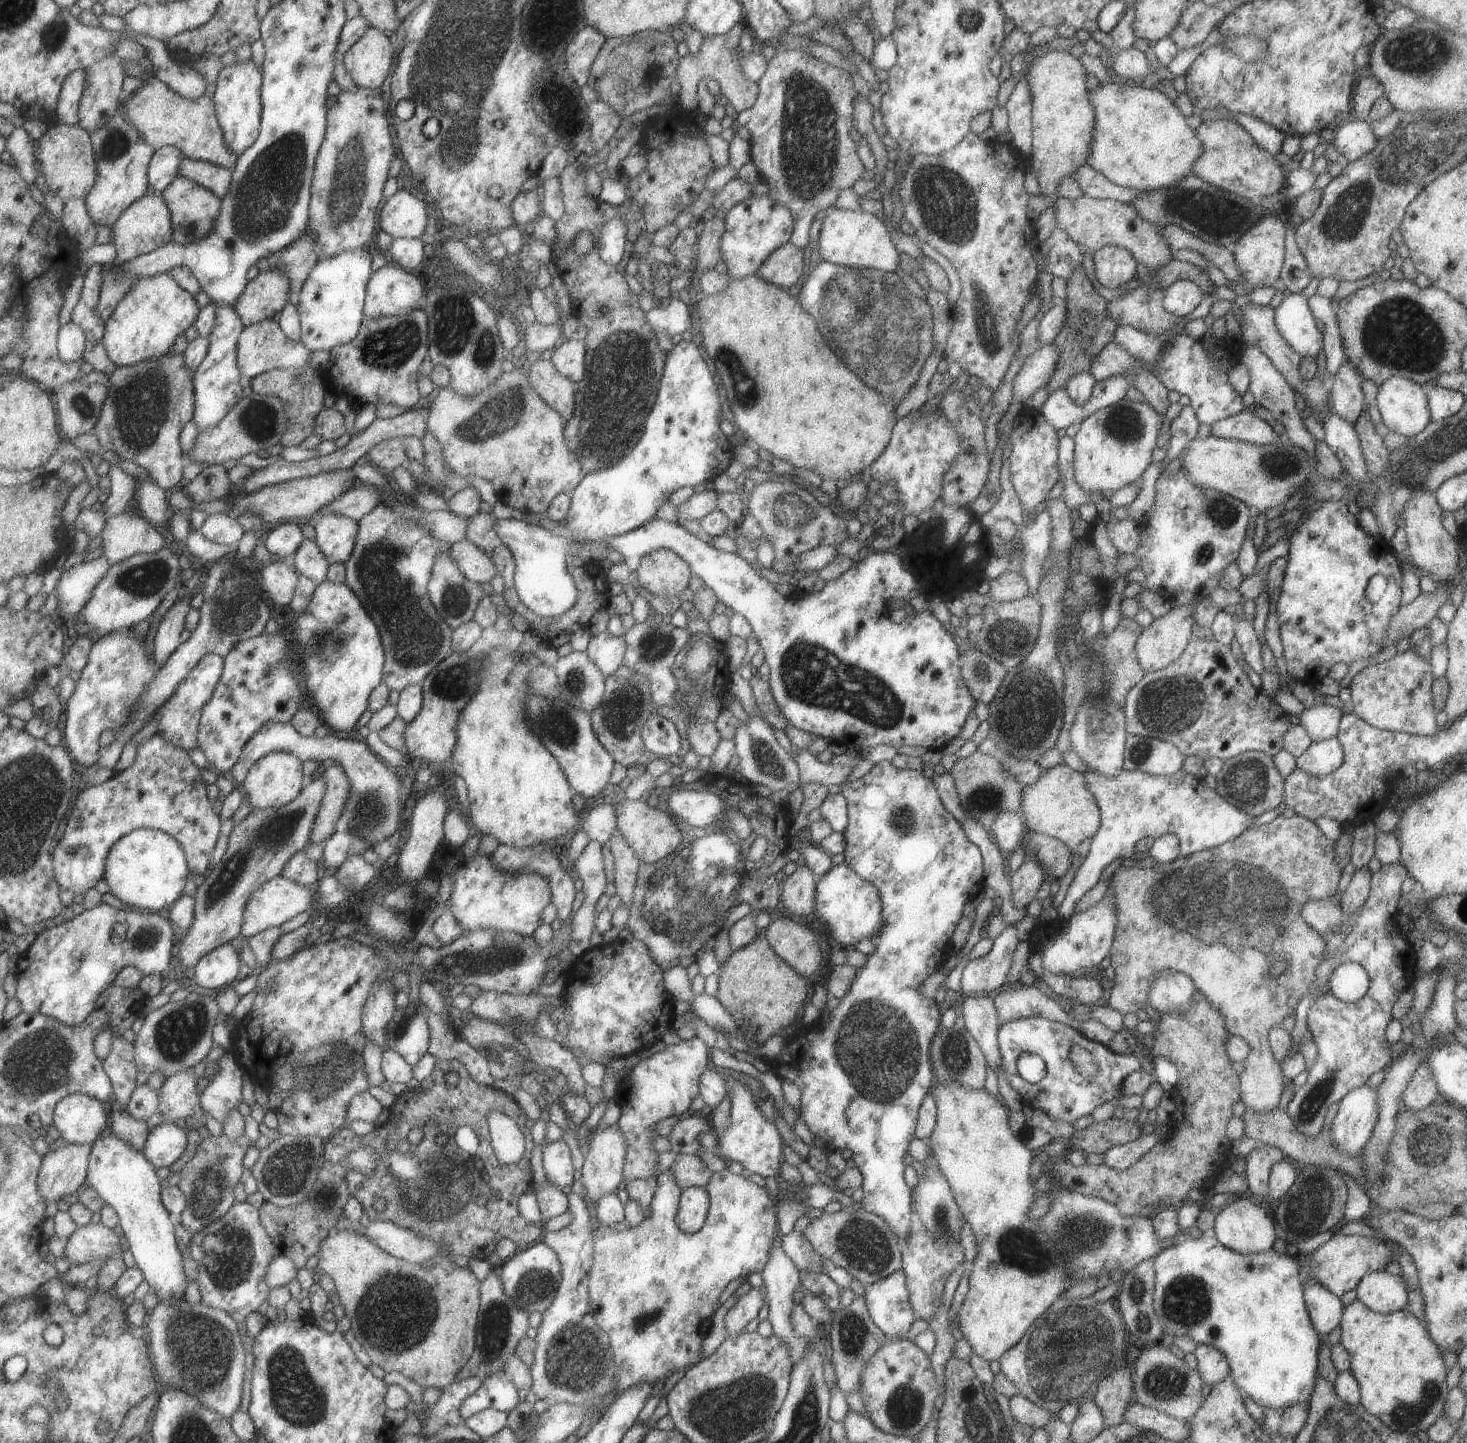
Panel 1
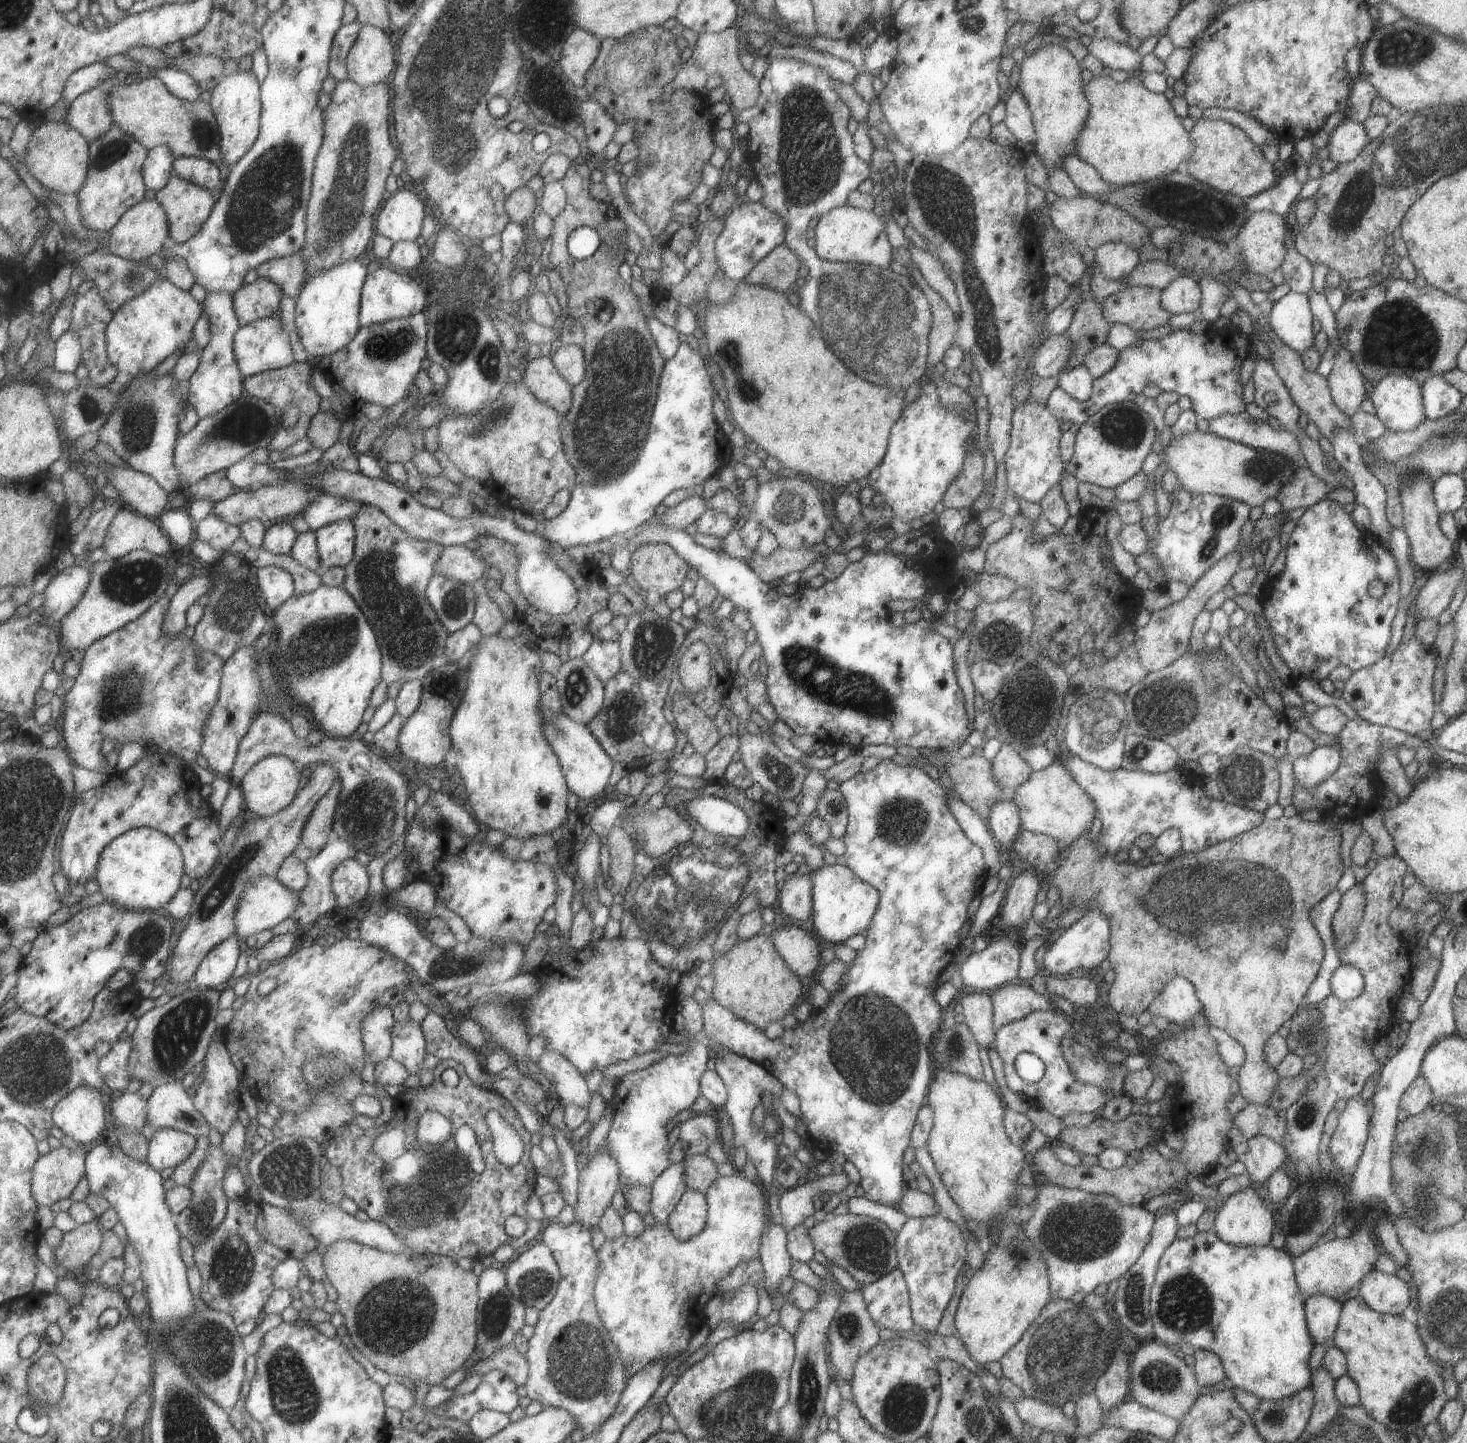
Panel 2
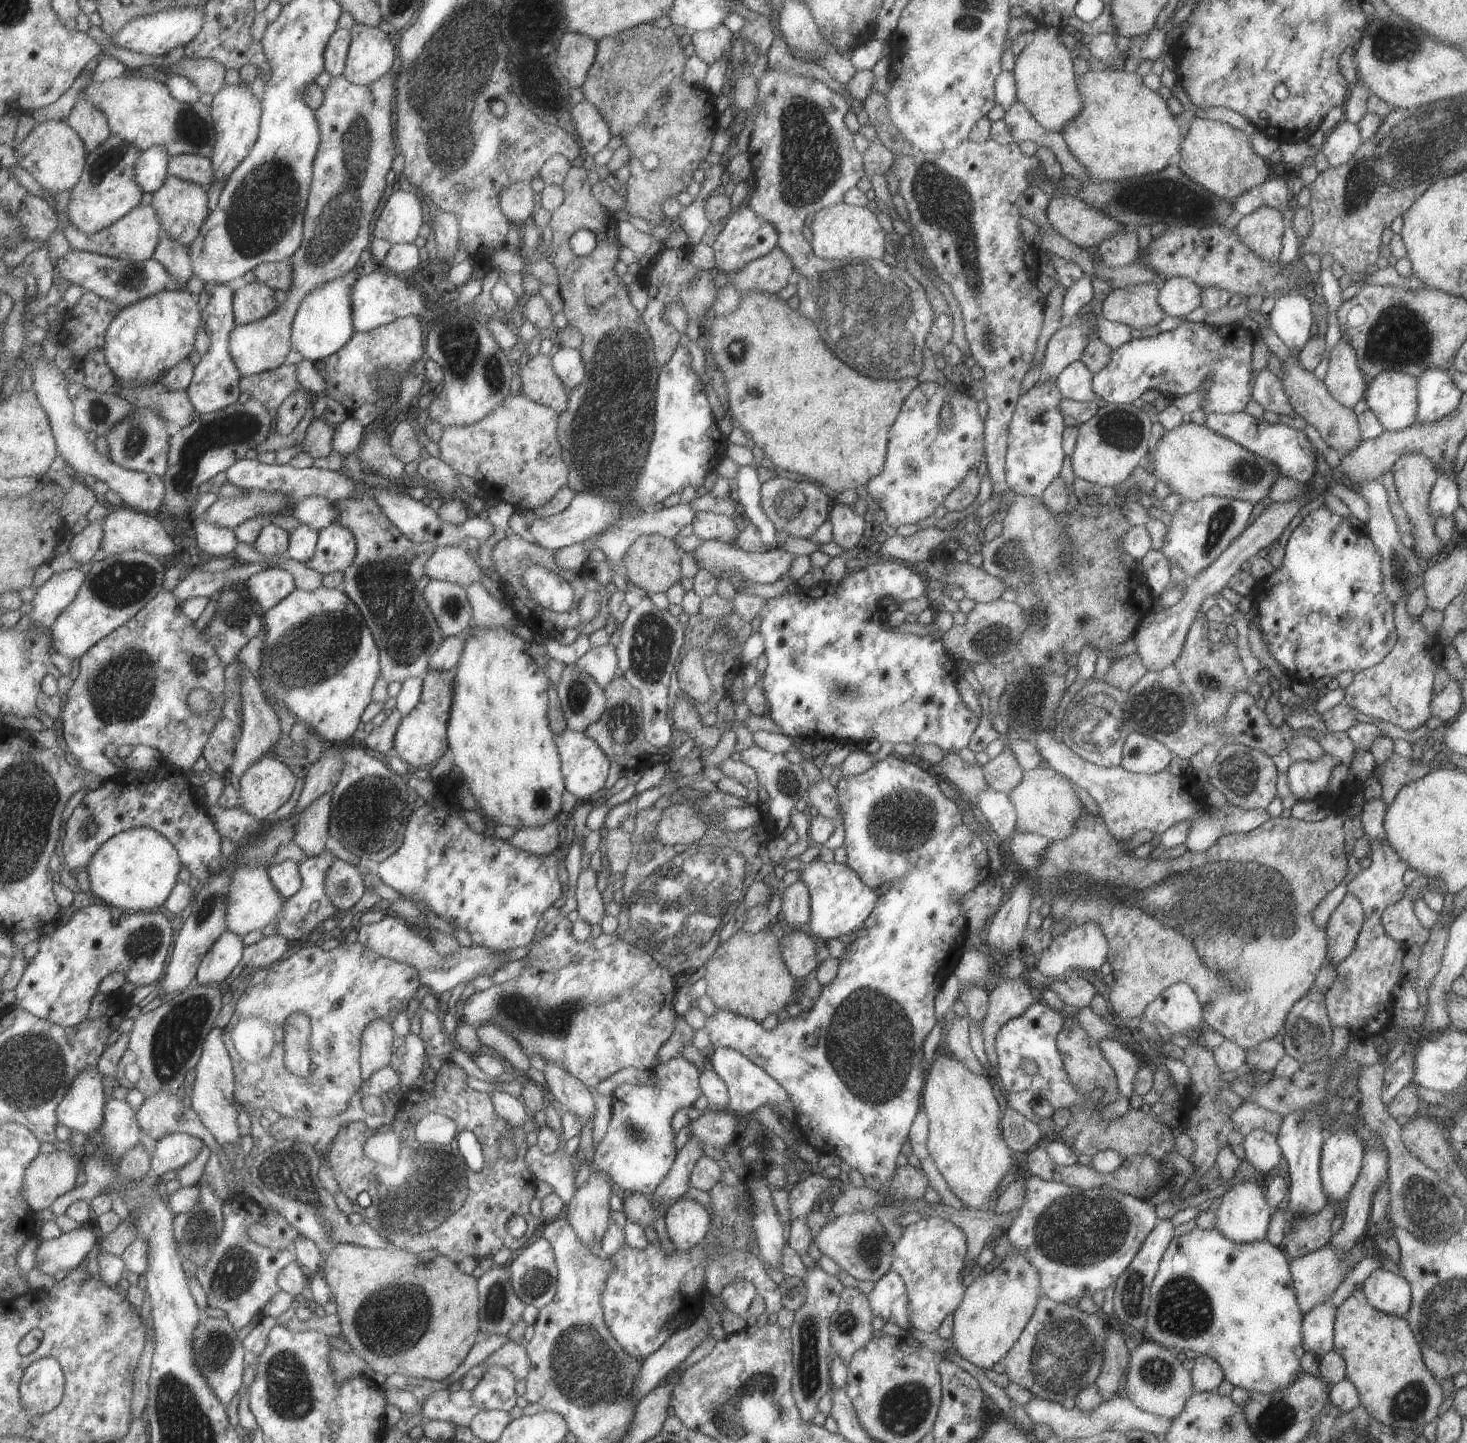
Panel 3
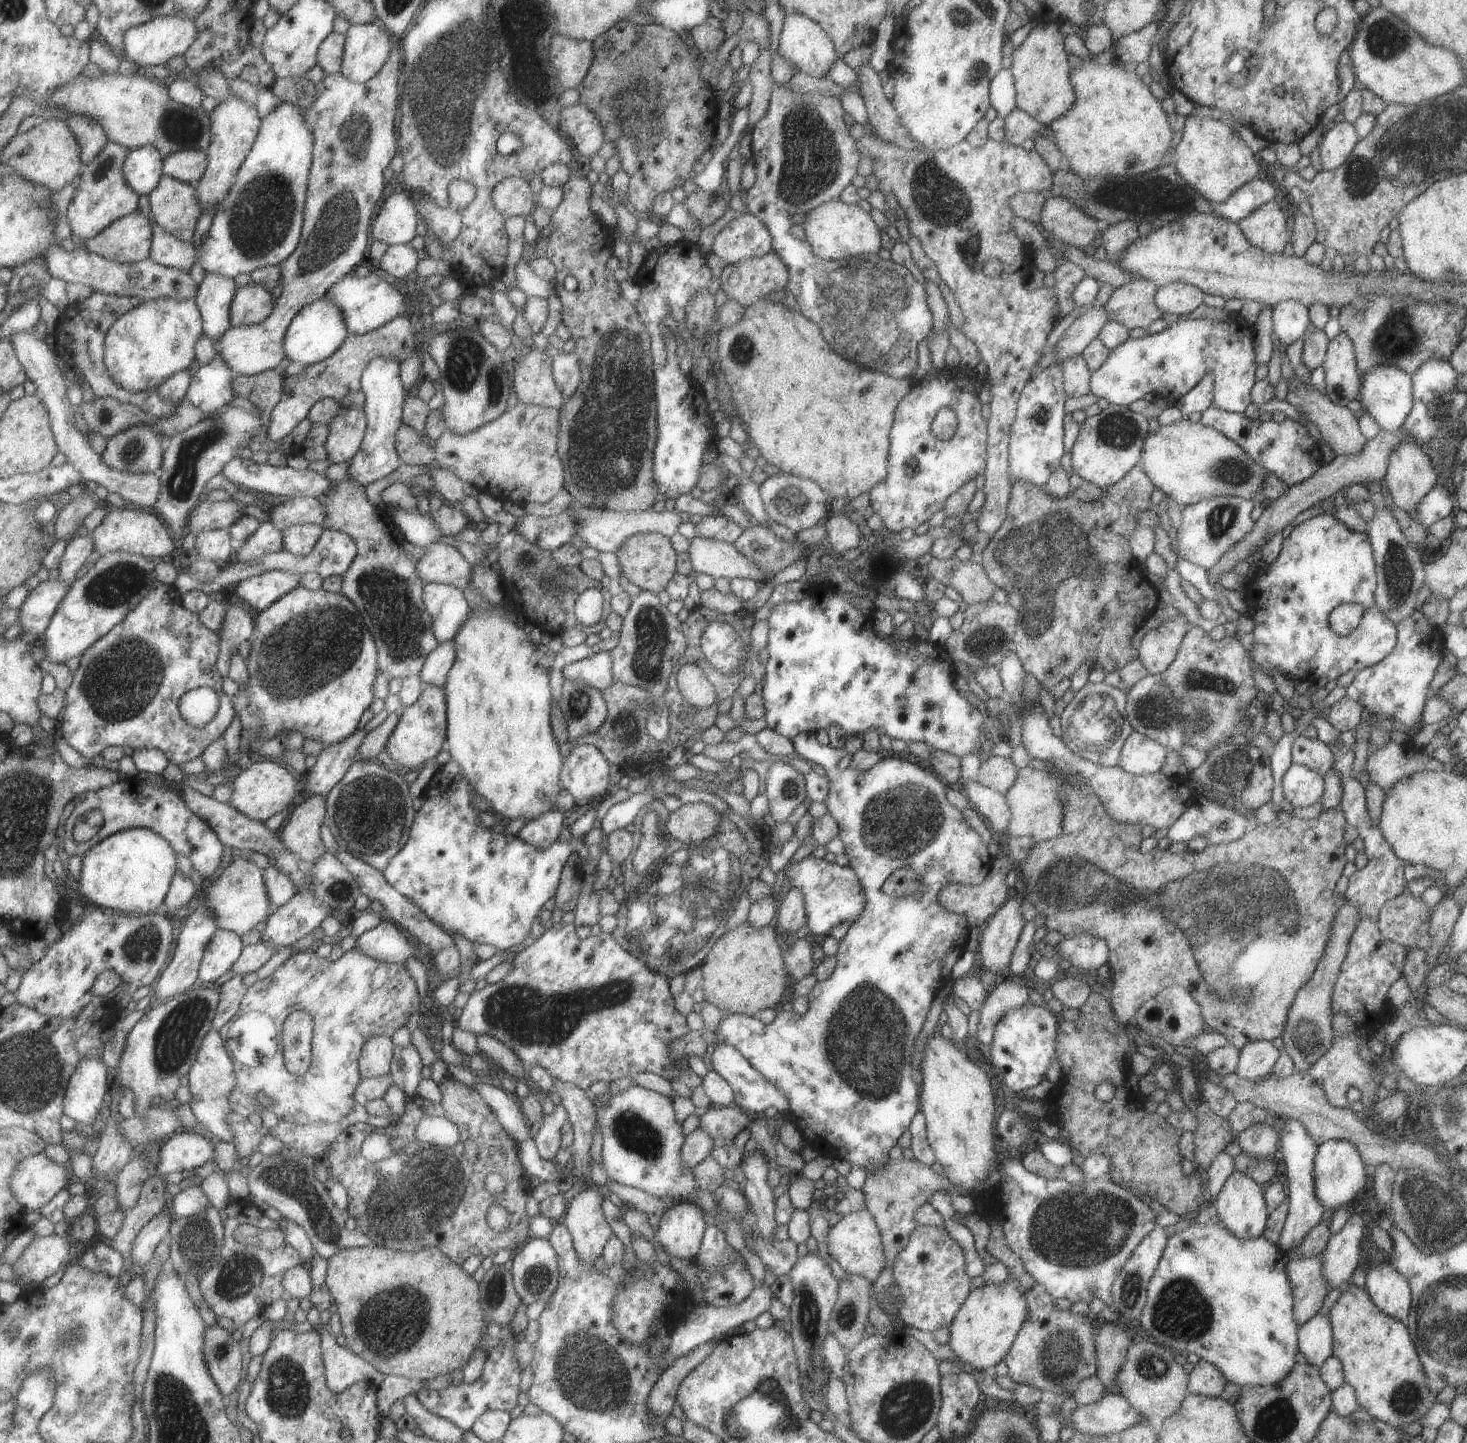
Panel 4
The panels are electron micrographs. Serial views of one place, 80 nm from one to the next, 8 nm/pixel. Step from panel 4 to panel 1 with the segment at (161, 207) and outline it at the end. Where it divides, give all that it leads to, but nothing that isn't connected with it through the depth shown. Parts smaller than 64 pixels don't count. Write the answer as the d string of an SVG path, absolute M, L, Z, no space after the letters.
M181 175L162 194L165 202L171 208L171 214L173 214L174 241L189 246L189 244L199 242L201 238L211 236L213 226L217 224L223 206L223 200L215 192L211 192L209 188L201 186L199 182Z

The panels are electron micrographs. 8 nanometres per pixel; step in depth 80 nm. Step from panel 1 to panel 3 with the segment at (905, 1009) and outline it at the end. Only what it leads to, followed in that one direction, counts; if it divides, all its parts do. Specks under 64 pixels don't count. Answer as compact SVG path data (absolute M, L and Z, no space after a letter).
M887 756L885 760L872 765L865 772L853 776L842 776L834 787L839 798L839 814L843 820L844 840L843 847L846 851L845 865L871 890L879 889L881 884L889 884L889 890L877 896L871 914L865 918L865 922L853 932L855 940L851 944L845 945L845 953L839 960L839 970L835 978L821 988L819 996L815 998L813 1007L809 1012L799 1013L797 1016L777 1022L775 1030L767 1030L764 1023L753 1019L737 1016L728 1011L715 1010L713 1016L707 1016L704 1021L704 1028L709 1034L709 1042L716 1049L717 1047L727 1047L743 1054L755 1066L759 1066L763 1072L768 1074L779 1086L783 1087L791 1103L793 1103L794 1123L799 1128L799 1132L805 1136L803 1140L807 1142L817 1154L835 1154L841 1161L845 1161L851 1170L856 1170L862 1175L864 1187L868 1190L881 1192L887 1188L891 1182L891 1176L895 1174L895 1160L899 1154L903 1143L908 1138L909 1128L922 1108L923 1083L925 1078L921 1074L919 1064L923 1060L923 1040L938 1021L935 1016L934 999L935 992L939 990L941 984L951 975L955 967L956 960L966 950L967 945L967 918L961 912L957 898L961 898L965 892L973 890L977 884L981 884L989 878L989 858L987 857L986 846L977 838L967 826L961 822L961 814L956 804L945 798L937 785L937 780L933 776L933 771L921 770L911 764L897 760L893 756Z

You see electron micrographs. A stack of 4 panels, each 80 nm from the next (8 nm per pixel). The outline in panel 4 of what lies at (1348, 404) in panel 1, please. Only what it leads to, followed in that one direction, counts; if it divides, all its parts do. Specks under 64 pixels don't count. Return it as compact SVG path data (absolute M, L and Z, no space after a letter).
M1343 332L1328 342L1322 368L1325 395L1338 406L1346 407L1361 390L1362 375L1356 368L1354 346Z

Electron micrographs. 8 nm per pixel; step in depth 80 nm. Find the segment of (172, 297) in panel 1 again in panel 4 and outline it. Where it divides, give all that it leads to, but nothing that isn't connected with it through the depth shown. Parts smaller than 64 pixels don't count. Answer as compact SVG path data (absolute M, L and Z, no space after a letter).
M157 298L145 301L141 306L123 314L123 317L111 326L106 339L107 369L117 384L129 388L131 392L159 389L173 374L189 370L189 366L197 359L196 347L204 333L204 320L196 300Z

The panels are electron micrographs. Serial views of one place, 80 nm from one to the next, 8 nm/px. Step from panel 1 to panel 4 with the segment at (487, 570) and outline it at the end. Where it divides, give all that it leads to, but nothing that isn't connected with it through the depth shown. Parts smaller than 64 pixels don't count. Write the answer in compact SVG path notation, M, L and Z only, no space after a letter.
M435 543L426 547L427 556L419 562L419 578L425 583L449 584L461 590L469 588L473 578L472 564L449 544Z

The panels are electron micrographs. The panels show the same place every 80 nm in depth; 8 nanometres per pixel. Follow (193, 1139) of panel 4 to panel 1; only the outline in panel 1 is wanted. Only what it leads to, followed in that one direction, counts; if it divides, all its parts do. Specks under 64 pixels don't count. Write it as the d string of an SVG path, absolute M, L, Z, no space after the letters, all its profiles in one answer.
M163 1122L151 1129L144 1152L155 1167L168 1167L183 1156L187 1144L189 1134L185 1128Z

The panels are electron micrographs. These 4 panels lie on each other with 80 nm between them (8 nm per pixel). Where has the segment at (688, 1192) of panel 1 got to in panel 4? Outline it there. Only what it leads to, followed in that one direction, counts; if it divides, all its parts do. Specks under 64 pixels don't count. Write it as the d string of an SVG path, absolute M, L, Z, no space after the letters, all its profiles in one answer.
M677 1202L661 1214L654 1237L669 1257L694 1263L706 1228L703 1213L691 1202Z

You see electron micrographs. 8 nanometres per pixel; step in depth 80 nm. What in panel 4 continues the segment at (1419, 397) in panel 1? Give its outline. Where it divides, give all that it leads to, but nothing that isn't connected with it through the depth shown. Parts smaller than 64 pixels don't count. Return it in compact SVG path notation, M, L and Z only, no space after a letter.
M1375 366L1371 372L1362 375L1361 390L1357 400L1362 410L1371 414L1379 429L1394 432L1401 429L1403 420L1411 412L1413 406L1413 384L1405 371L1397 366Z

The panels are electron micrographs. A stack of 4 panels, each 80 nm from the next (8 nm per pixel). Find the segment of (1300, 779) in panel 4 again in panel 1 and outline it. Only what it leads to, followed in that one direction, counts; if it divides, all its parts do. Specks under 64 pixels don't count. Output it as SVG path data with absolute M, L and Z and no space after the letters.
M1332 737L1312 742L1312 744L1298 758L1295 758L1295 767L1305 774L1323 777L1335 772L1343 762L1343 748L1339 737Z

